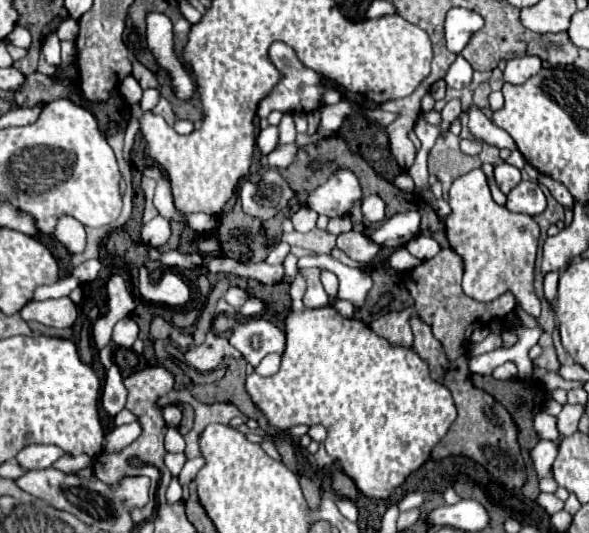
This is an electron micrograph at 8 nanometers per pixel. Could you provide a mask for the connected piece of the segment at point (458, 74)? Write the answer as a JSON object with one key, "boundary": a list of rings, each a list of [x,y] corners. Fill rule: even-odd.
{"boundary":[[[459,55],[455,59],[455,63],[449,67],[447,75],[445,75],[445,81],[449,87],[453,89],[461,89],[461,87],[467,87],[471,83],[471,77],[473,77],[473,69],[471,65]]]}

